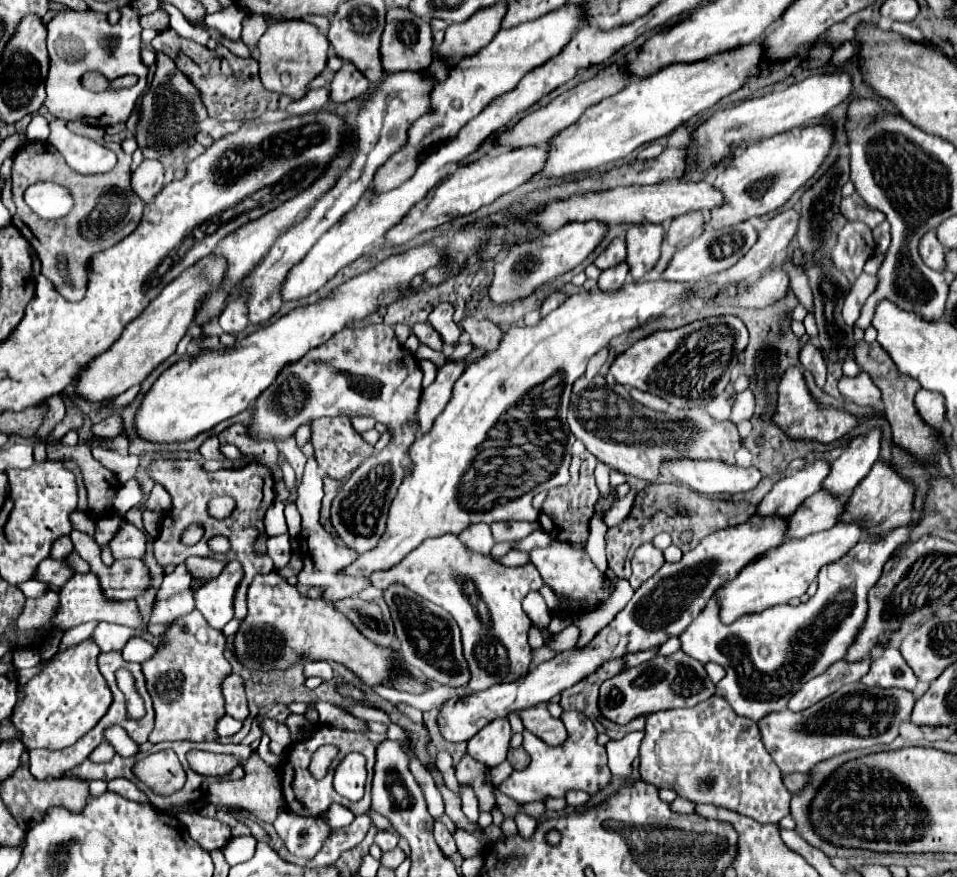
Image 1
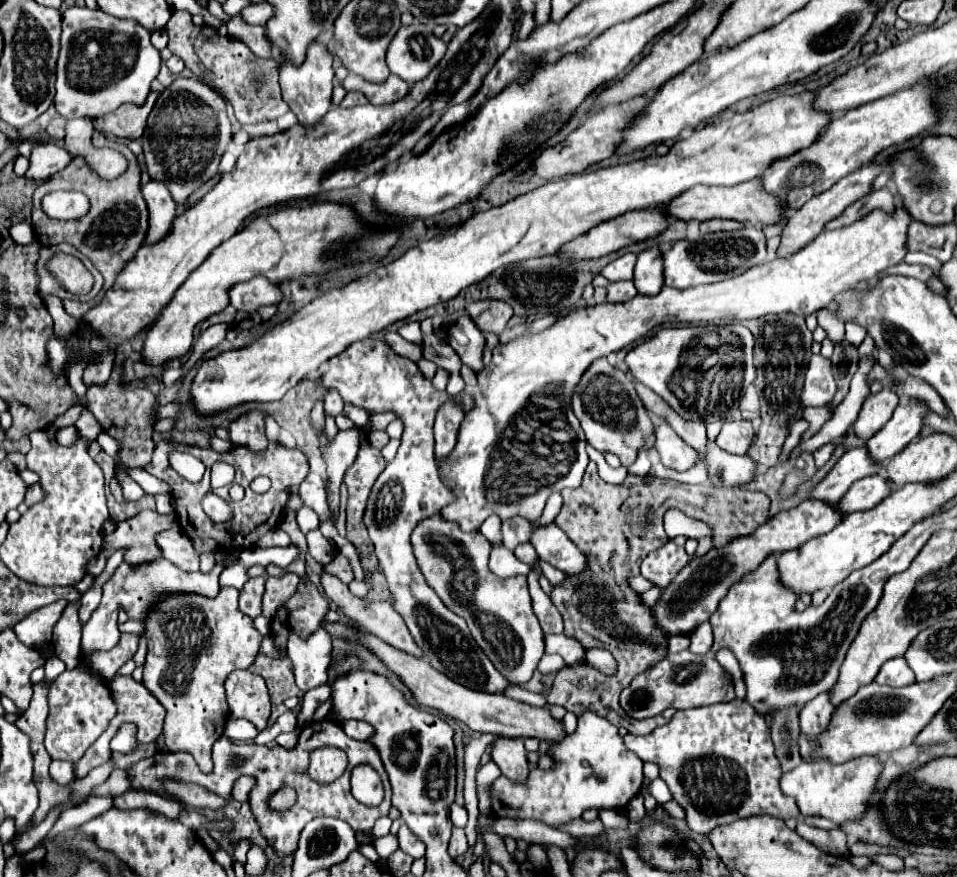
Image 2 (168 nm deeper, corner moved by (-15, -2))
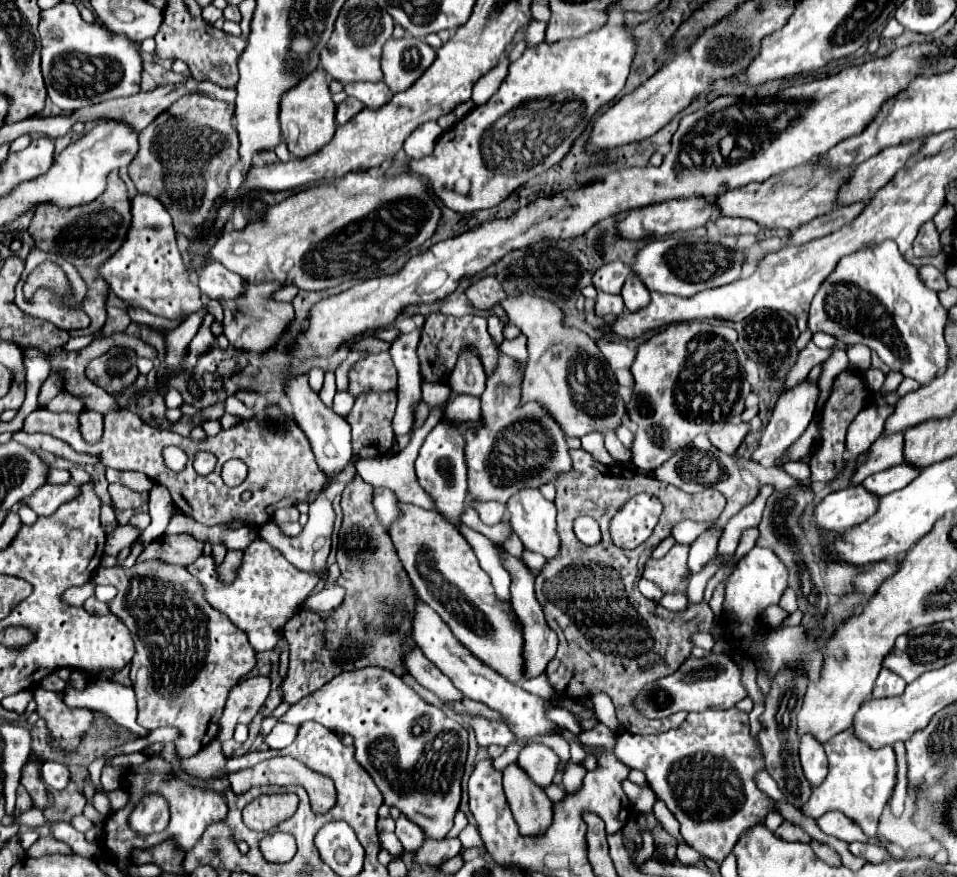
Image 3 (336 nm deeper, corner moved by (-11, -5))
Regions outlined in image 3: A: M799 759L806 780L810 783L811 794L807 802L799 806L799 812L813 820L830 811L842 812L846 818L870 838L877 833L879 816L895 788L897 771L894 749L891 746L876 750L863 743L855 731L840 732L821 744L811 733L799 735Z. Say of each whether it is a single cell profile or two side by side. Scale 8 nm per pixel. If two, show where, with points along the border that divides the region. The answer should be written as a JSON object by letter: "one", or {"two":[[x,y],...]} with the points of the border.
{"A":{"two":[[823,744],[826,754],[827,773],[819,784],[811,787]]}}

